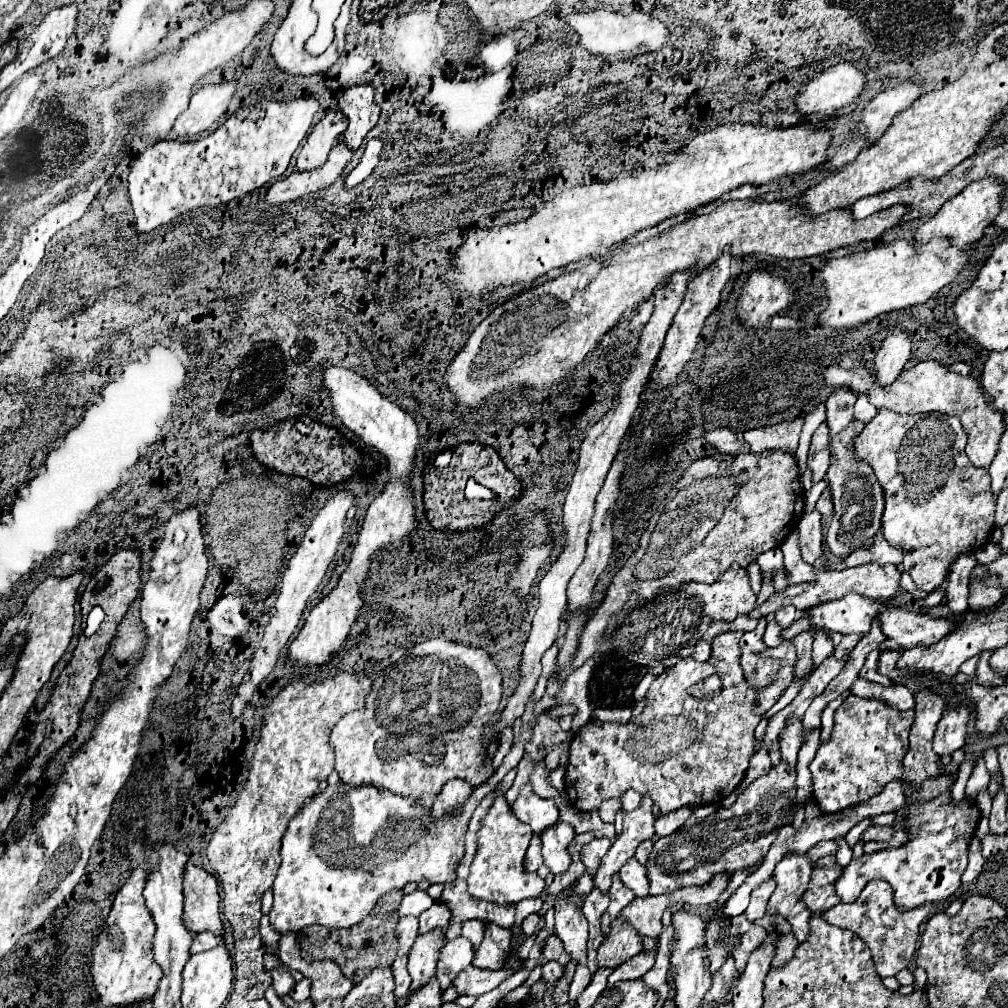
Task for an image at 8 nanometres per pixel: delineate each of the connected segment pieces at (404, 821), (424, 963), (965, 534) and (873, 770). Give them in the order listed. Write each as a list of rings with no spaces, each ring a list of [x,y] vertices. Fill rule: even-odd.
[[[529,726],[521,728],[521,740],[509,750],[503,758],[499,770],[483,784],[473,790],[467,802],[455,812],[443,816],[439,822],[433,822],[431,812],[415,806],[413,798],[397,796],[389,790],[377,790],[373,786],[347,788],[337,784],[317,794],[309,804],[305,804],[299,814],[289,822],[289,828],[283,836],[281,846],[281,866],[273,882],[273,908],[269,912],[271,928],[279,934],[301,930],[311,924],[321,924],[327,928],[351,928],[363,920],[375,906],[375,902],[389,890],[403,888],[407,882],[429,880],[431,884],[455,884],[457,866],[465,854],[465,834],[471,820],[471,814],[479,802],[503,780],[503,776],[519,764],[523,758],[523,746],[531,738]]]
[[[435,928],[433,932],[425,932],[425,936],[417,936],[411,952],[409,952],[409,974],[413,978],[411,990],[421,988],[435,974],[437,956],[445,946],[445,932]]]
[[[879,410],[877,416],[865,424],[853,442],[853,452],[861,450],[861,458],[873,468],[873,474],[883,488],[885,512],[881,532],[891,546],[899,546],[905,552],[901,566],[913,578],[915,586],[925,592],[931,592],[945,580],[949,564],[959,554],[971,554],[983,548],[989,542],[989,532],[993,528],[995,494],[991,490],[991,476],[989,470],[971,464],[971,460],[965,456],[966,444],[967,435],[959,424],[959,418],[955,416],[945,416],[939,412],[909,416],[889,410]],[[898,438],[905,438],[899,450]],[[861,440],[869,440],[875,450],[861,448]]]
[[[849,696],[835,712],[831,738],[821,742],[809,764],[813,778],[813,800],[821,812],[835,814],[871,798],[869,790],[883,790],[887,782],[899,780],[903,756],[909,750],[913,710],[897,710],[883,700]]]

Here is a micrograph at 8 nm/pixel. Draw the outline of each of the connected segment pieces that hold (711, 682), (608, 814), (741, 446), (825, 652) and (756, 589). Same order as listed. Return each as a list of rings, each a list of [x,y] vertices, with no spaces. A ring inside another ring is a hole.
[[[711,676],[709,680],[697,684],[697,688],[691,688],[691,692],[693,692],[693,696],[701,698],[701,696],[709,696],[713,692],[719,692],[719,688],[721,688],[721,680],[717,676]]]
[[[607,800],[605,804],[601,804],[599,808],[599,816],[603,822],[613,822],[615,820],[615,812],[621,808],[619,800]]]
[[[719,428],[719,430],[713,430],[707,434],[707,442],[725,452],[725,454],[731,454],[731,456],[739,456],[739,454],[751,454],[751,446],[739,436],[735,434],[733,430],[729,428]]]
[[[815,632],[813,636],[813,664],[819,666],[825,658],[829,658],[833,654],[833,642],[829,640],[827,632]]]
[[[756,562],[750,565],[755,565],[755,566],[748,566],[747,571],[750,572],[749,577],[750,577],[751,588],[754,594],[757,595],[761,590],[761,575],[759,572],[759,566],[757,566]]]

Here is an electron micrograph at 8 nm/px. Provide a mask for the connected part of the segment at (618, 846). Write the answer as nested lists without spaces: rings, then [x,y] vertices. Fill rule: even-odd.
[[[641,796],[641,806],[623,818],[623,832],[617,836],[615,844],[609,848],[601,860],[599,870],[593,876],[593,884],[603,892],[611,886],[611,876],[621,870],[621,866],[635,854],[635,848],[643,840],[651,840],[655,834],[655,816],[651,812],[651,796]]]

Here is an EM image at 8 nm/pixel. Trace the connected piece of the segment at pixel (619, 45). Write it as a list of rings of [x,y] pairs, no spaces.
[[[587,10],[581,14],[569,14],[567,22],[571,28],[581,36],[581,44],[595,56],[615,56],[615,54],[629,54],[635,50],[653,52],[653,44],[665,44],[669,38],[669,30],[663,22],[653,18],[645,12],[631,12],[631,14],[617,14],[607,10]]]

